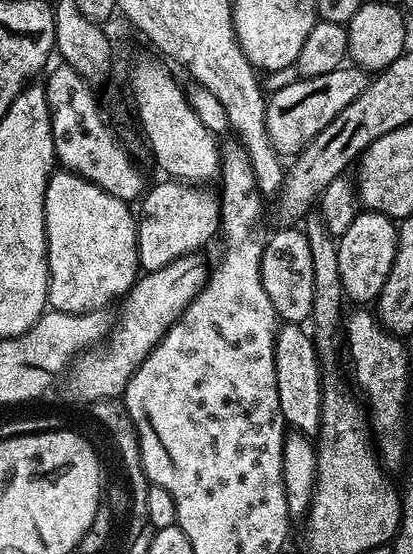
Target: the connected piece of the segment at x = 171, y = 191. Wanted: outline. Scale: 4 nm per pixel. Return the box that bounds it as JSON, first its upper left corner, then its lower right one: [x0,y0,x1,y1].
[138,181,219,272]

